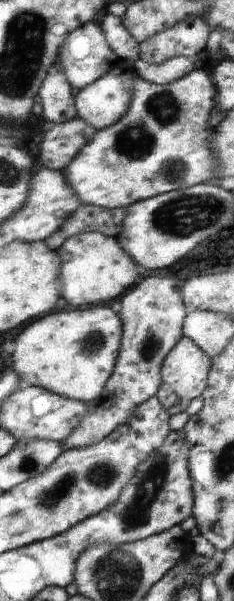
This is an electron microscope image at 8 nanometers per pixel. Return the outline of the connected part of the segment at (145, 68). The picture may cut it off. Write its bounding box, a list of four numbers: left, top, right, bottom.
[133,57,194,85]

